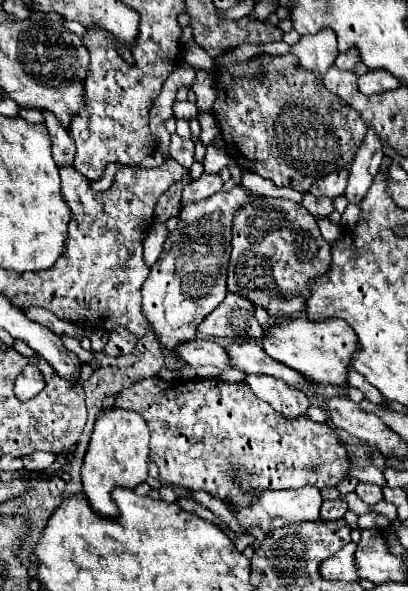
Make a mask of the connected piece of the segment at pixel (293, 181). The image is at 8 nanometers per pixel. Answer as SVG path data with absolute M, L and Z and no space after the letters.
M263 55L261 59L251 59L245 63L223 65L219 67L215 89L217 99L213 105L213 115L219 123L221 137L227 143L225 149L239 167L271 179L277 187L291 187L305 193L315 179L339 167L345 169L353 161L365 137L365 123L361 115L343 103L339 95L329 93L323 85L321 75L303 71L293 55Z

